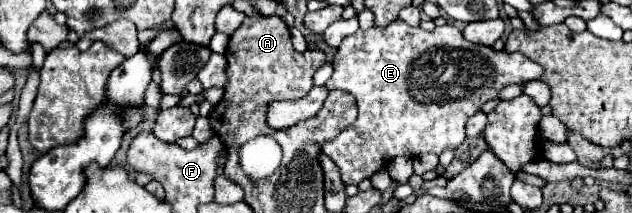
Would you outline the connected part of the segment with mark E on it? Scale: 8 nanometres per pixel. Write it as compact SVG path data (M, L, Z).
M396 19L394 23L390 23L390 25L384 27L384 29L380 29L380 27L370 27L370 29L366 29L366 31L358 29L352 37L346 37L346 39L340 43L340 47L336 49L336 55L334 55L334 59L332 59L332 67L334 67L334 73L332 73L332 77L326 81L324 87L326 87L328 91L332 91L332 89L342 89L342 91L352 93L354 99L356 99L356 105L358 105L358 119L354 121L354 125L350 125L350 127L348 127L346 131L342 131L336 139L326 141L326 143L320 147L320 151L322 151L324 155L328 155L328 157L336 163L336 167L340 169L340 175L342 175L344 185L360 185L364 179L370 179L372 173L376 173L378 169L386 167L386 163L388 163L390 159L398 157L398 155L404 155L404 157L418 157L418 155L422 155L422 153L436 153L436 155L440 155L446 147L456 149L456 147L466 139L466 133L464 133L466 119L468 119L470 115L474 115L476 111L480 111L480 107L482 107L486 101L496 99L496 95L498 95L498 91L500 91L502 87L506 87L506 85L510 85L510 83L524 85L526 81L540 79L540 75L542 75L542 67L540 67L538 63L530 61L528 57L524 57L524 55L520 55L520 53L508 55L506 51L494 53L490 47L474 45L474 43L466 41L466 39L462 37L462 31L460 31L458 27L454 27L454 25L444 25L444 27L436 27L434 31L424 31L424 29L420 29L420 27L404 25L404 21L400 21L400 19Z

